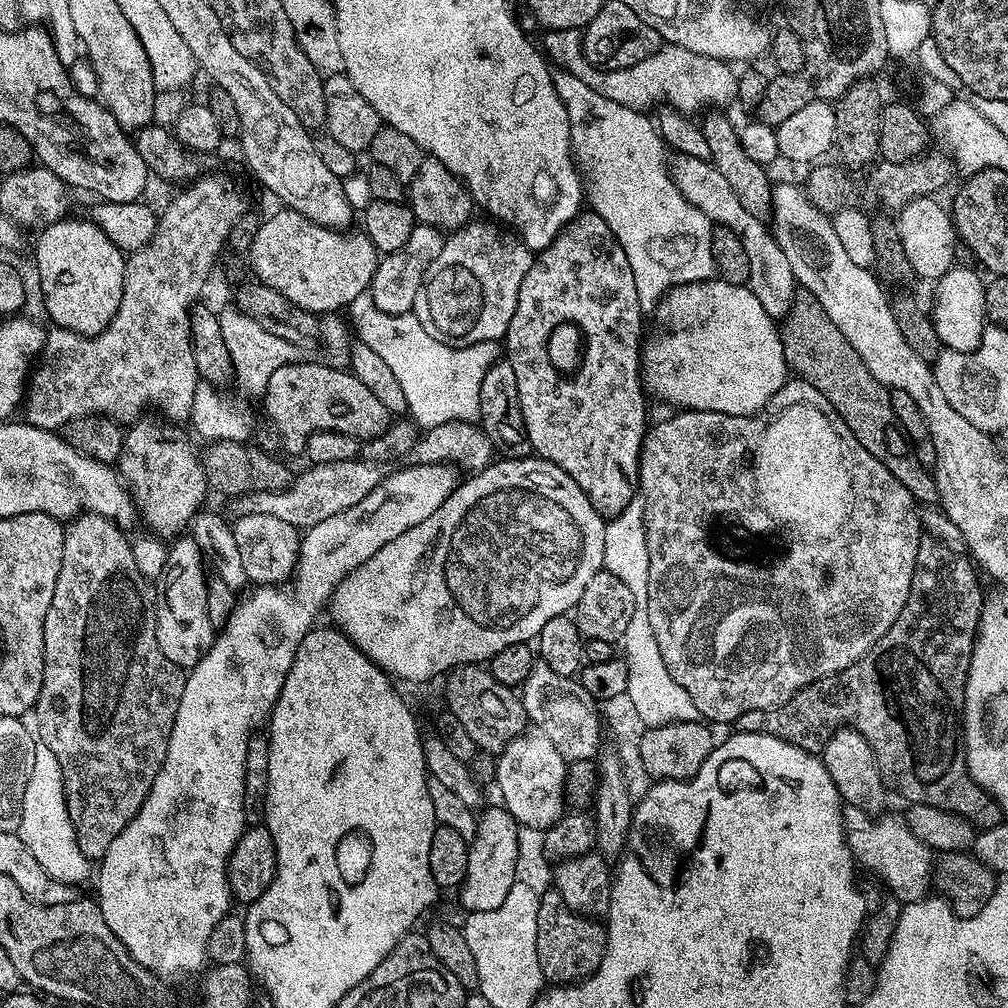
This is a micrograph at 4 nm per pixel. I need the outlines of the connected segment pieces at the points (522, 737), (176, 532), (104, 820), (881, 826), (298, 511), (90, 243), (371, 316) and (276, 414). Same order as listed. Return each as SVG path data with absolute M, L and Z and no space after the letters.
M525 730L512 740L496 756L494 788L500 791L499 803L515 818L517 825L547 830L564 815L566 801L564 780L568 764L562 754L546 738L546 734Z
M168 422L144 423L133 423L124 433L118 461L120 476L124 479L121 481L136 506L139 519L148 527L145 529L161 538L176 538L191 525L205 505L204 495L210 492L202 456L176 429L179 427Z
M96 510L81 511L65 527L62 566L58 570L54 598L50 598L50 610L46 610L42 690L38 694L34 709L37 728L35 731L38 733L39 743L50 746L50 750L54 750L54 754L58 758L58 766L62 770L64 797L70 814L70 822L74 826L78 850L82 850L82 854L89 862L103 860L106 850L110 850L110 842L114 842L114 838L118 838L118 834L122 834L122 830L126 830L126 826L134 818L134 814L140 812L142 802L166 758L166 750L170 746L170 730L174 730L174 718L178 714L178 702L182 702L182 690L186 679L185 669L170 662L170 658L166 658L166 654L162 654L162 646L158 646L156 590L153 581L144 576L142 570L138 570L138 562L134 562L132 544L124 536L127 536L125 529L121 528L115 519Z
M849 807L843 809L843 814L848 849L852 852L853 860L863 871L865 868L866 871L873 872L901 905L913 904L929 895L933 887L934 853L925 844L918 842L918 838L914 838L914 830L910 830L903 815L884 814L877 818L869 812Z
M363 458L339 460L325 464L312 464L304 473L293 475L291 484L287 484L280 492L250 492L247 496L235 501L240 516L250 514L270 514L270 518L282 518L297 530L307 530L318 526L318 522L338 514L342 510L350 510L357 502L362 502L374 486L382 479L382 468L379 464L371 464Z
M65 218L39 233L36 240L36 272L40 275L40 292L44 295L44 308L55 327L65 328L83 336L96 336L118 314L118 306L122 302L122 286L124 285L125 253L102 230L93 224L91 219L72 220Z
M369 291L358 294L354 301L348 304L346 314L350 316L351 327L354 330L356 327L359 341L370 347L370 350L386 363L394 378L397 379L398 386L401 387L402 394L406 397L407 413L417 427L427 430L450 421L472 422L478 418L482 379L502 352L501 345L497 341L487 340L486 342L457 346L442 343L436 338L431 338L430 334L426 334L425 327L418 322L415 313L406 312L392 315L382 312L377 308Z
M304 363L284 364L275 370L262 395L264 412L268 415L269 422L276 427L286 451L303 453L308 436L315 432L341 432L352 436L358 442L363 442L374 439L378 434L382 434L382 430L388 428L390 413L386 406L382 406L382 402L378 402L378 398L374 398L374 394L370 394L370 389L362 386L362 382L358 382L358 378L352 375L351 371L343 367L331 368L328 364Z

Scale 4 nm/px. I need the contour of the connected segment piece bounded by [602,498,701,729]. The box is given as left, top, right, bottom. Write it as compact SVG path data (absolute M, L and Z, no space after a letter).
M634 498L618 516L611 517L605 523L606 546L602 546L604 555L603 571L614 574L614 578L622 578L626 582L630 594L634 594L634 614L626 625L626 634L622 641L622 659L628 667L628 694L639 717L645 722L647 729L657 728L670 722L694 722L700 720L698 706L690 702L690 694L670 678L670 670L666 670L666 662L662 662L662 654L658 650L658 638L654 638L654 630L650 627L648 613L648 587L650 586L650 554L646 546L646 530L644 529L644 502Z

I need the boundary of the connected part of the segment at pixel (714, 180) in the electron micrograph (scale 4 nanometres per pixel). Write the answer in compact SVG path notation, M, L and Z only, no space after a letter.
M680 154L670 164L670 180L679 192L713 225L728 228L738 234L738 242L746 249L746 258L750 258L750 278L746 287L758 298L762 310L773 318L783 318L790 310L798 291L796 276L790 270L790 262L786 262L786 254L782 254L782 246L772 236L771 227L761 217L750 214L742 202L738 202L738 194L727 182L722 173L709 161Z

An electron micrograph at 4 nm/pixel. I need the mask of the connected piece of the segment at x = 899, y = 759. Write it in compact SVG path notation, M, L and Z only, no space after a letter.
M931 538L921 539L918 546L914 578L910 582L910 594L906 598L906 606L902 606L902 614L898 614L894 626L890 626L890 630L886 630L886 634L882 634L882 638L878 638L878 642L874 642L874 646L870 646L870 650L866 650L866 654L862 654L862 658L858 658L858 662L854 662L846 670L842 670L833 676L822 678L818 682L798 690L786 702L782 702L778 706L767 708L766 710L749 710L746 714L738 714L738 718L734 721L735 731L745 732L746 734L770 734L774 738L782 738L802 750L816 754L823 749L824 743L839 728L856 728L864 734L866 742L870 742L870 750L874 750L874 758L878 762L878 770L884 779L885 789L891 790L893 793L896 791L898 795L905 796L905 801L908 804L938 806L938 810L946 810L959 816L965 816L969 822L975 824L977 829L980 830L993 828L1001 824L1005 819L1006 813L1000 809L998 802L990 793L985 792L983 788L976 785L974 778L968 773L968 763L964 757L964 737L962 735L966 678L970 670L970 658L974 650L976 631L980 625L980 610L984 607L986 596L985 593L980 593L980 584L976 578L977 569L974 567L973 561L967 555L964 555L965 557L959 556L952 548L955 547L938 540Z

